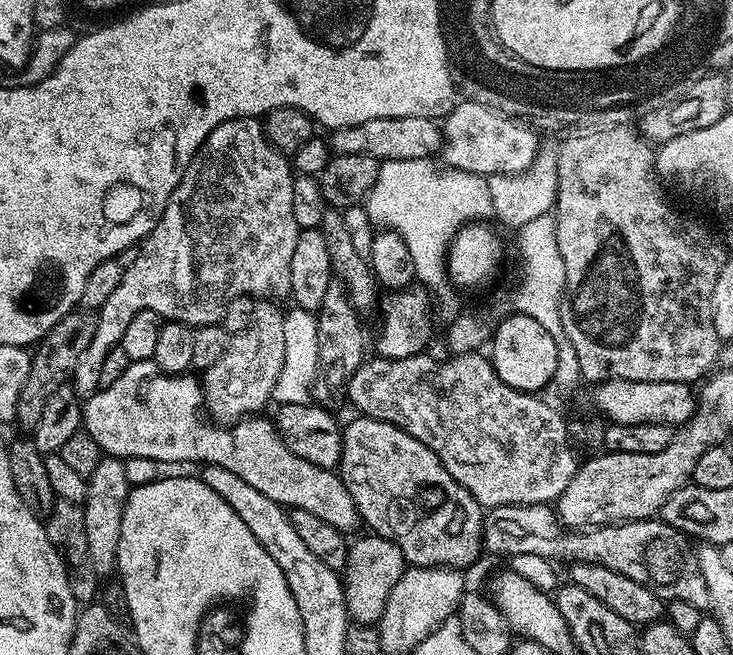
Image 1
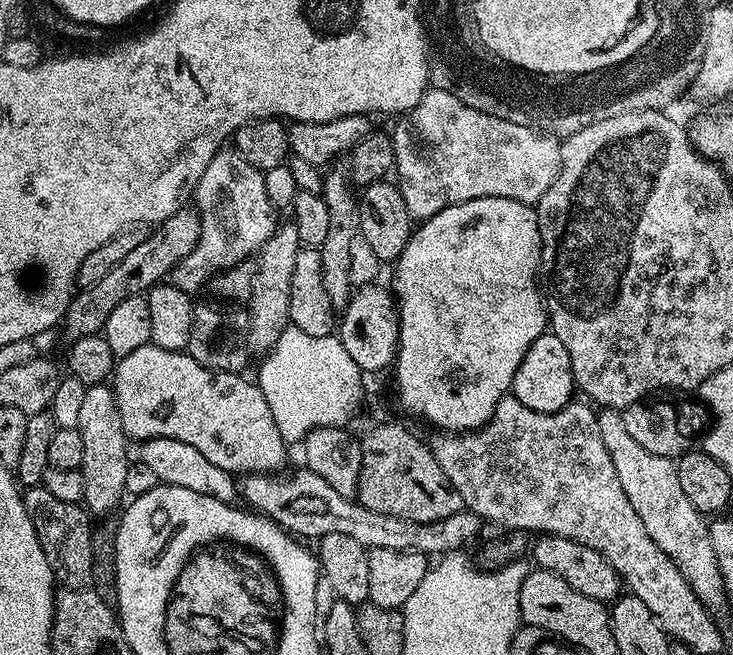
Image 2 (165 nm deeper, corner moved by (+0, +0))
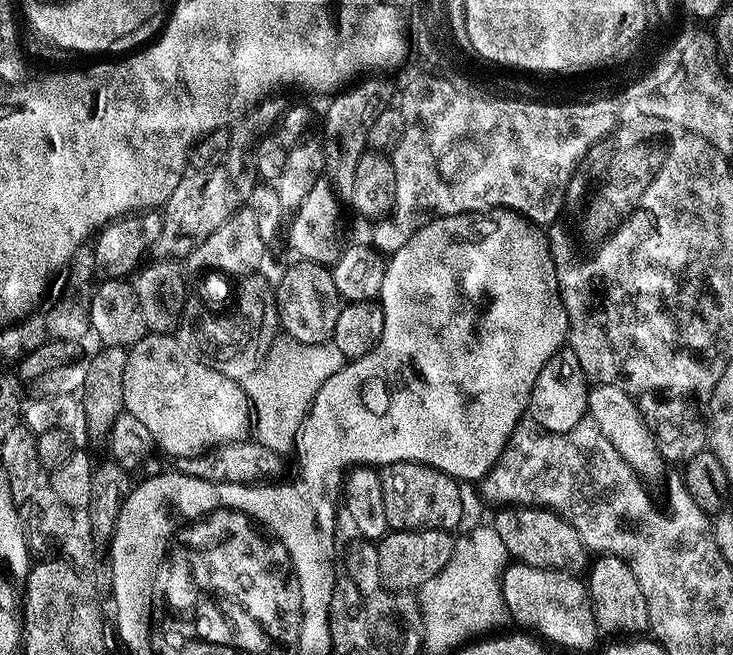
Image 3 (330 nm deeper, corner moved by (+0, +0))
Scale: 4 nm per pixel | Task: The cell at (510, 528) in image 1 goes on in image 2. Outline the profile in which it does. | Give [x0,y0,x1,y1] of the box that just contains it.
[242,466,482,558]

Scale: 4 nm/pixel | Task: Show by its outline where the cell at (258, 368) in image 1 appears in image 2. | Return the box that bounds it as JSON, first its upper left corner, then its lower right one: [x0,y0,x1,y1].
[248,223,302,353]

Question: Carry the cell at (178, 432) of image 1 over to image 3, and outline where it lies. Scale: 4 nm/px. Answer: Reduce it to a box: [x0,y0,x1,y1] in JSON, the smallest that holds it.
[122,334,254,458]

